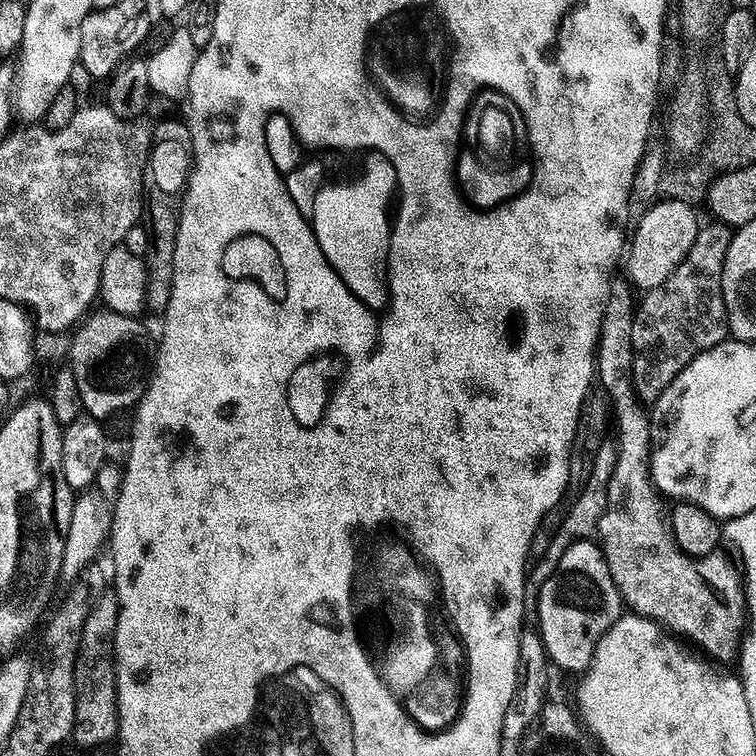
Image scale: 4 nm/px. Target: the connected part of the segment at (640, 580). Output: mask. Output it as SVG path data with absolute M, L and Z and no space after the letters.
M624 451L616 455L616 465L607 483L608 501L598 521L598 543L604 550L606 566L610 566L610 578L614 578L614 586L618 586L621 601L627 607L629 604L635 615L653 620L661 628L691 642L713 661L735 661L746 636L746 601L741 569L735 563L732 565L723 556L723 551L691 556L681 550L678 542L674 542L668 521L670 512L666 504L664 508L665 497L657 492L652 481L651 463L652 452Z

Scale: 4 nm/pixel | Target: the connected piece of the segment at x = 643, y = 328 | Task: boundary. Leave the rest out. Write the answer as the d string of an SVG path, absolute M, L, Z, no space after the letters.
M719 222L705 223L694 246L662 286L647 289L639 301L632 327L632 388L644 402L655 402L676 375L699 352L710 350L729 335L720 268L733 229Z

